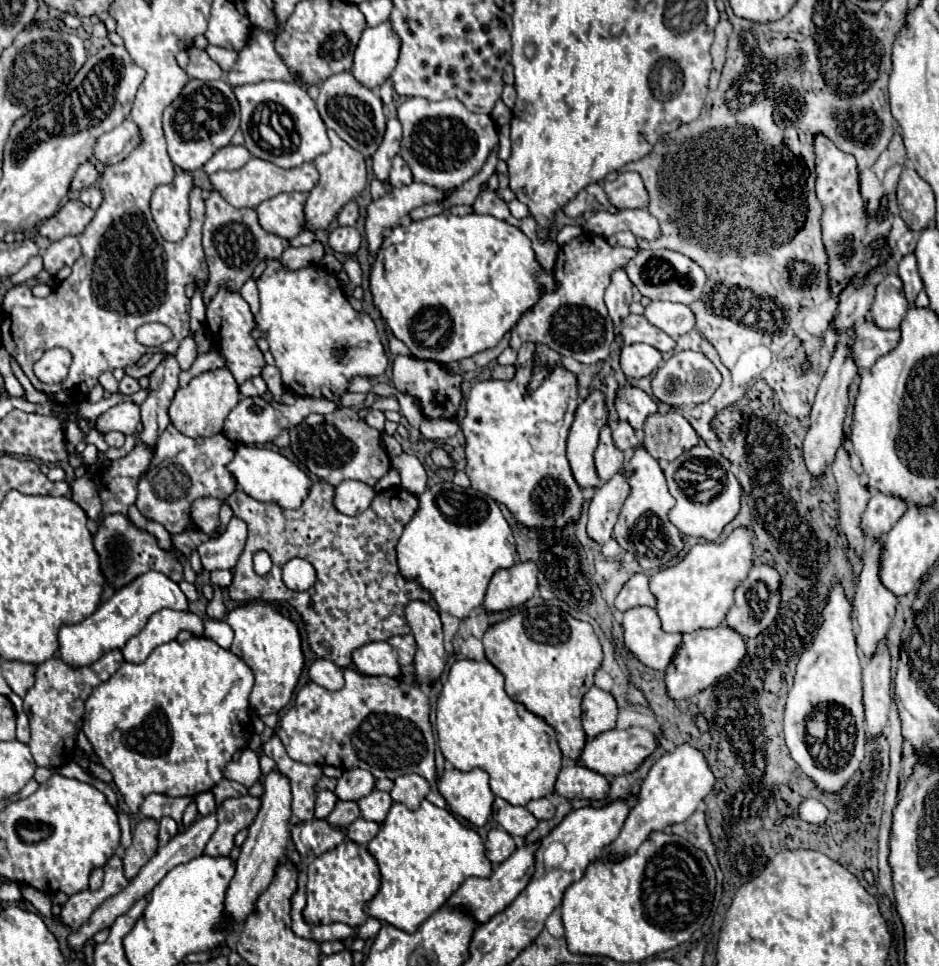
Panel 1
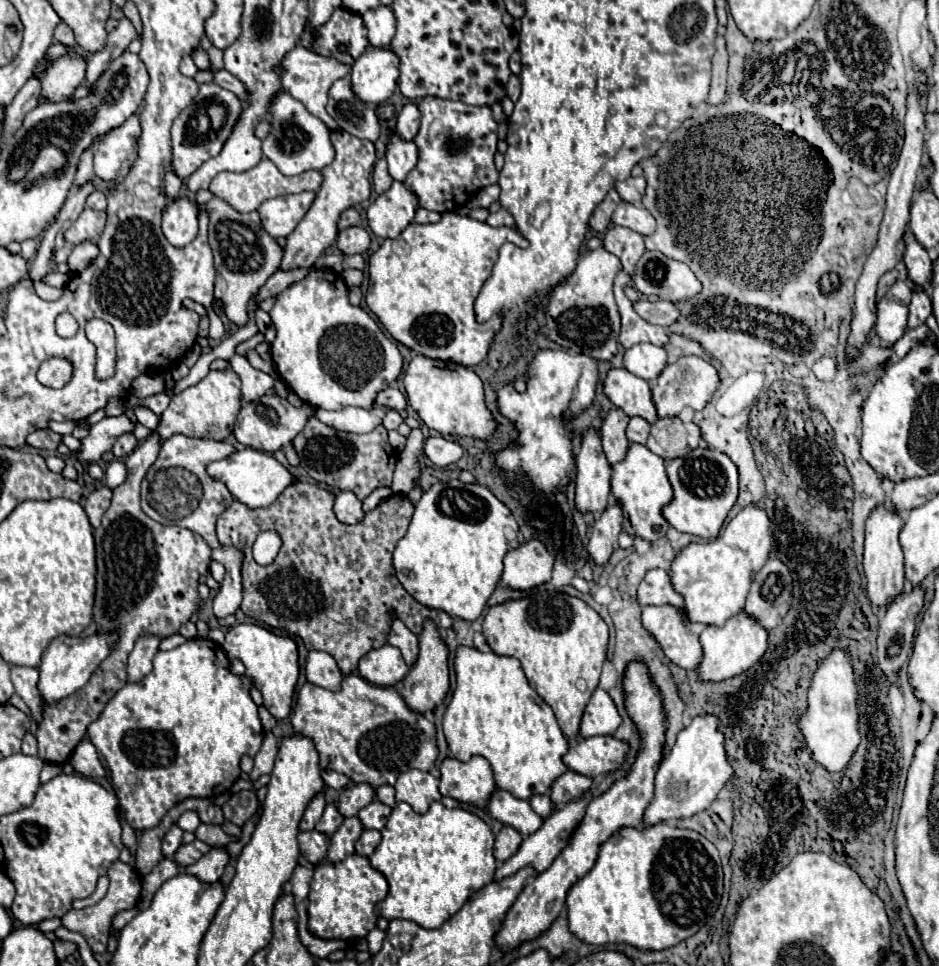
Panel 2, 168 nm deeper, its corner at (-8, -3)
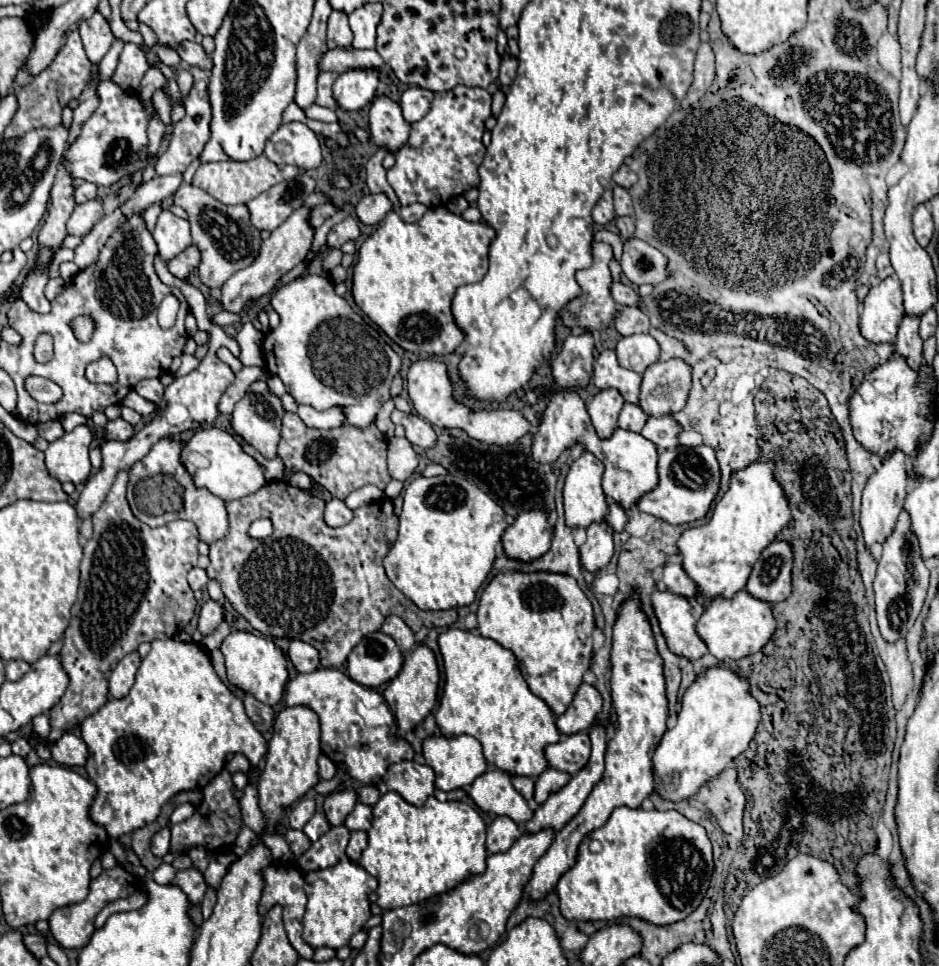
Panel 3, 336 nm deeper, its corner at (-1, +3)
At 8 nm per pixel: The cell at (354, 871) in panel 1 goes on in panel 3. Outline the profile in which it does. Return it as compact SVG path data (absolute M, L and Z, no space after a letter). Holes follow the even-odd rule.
M341 859L337 865L305 873L307 911L303 917L303 939L313 947L339 949L349 945L349 939L365 925L371 917L369 893L377 889L377 879L369 875L361 865Z

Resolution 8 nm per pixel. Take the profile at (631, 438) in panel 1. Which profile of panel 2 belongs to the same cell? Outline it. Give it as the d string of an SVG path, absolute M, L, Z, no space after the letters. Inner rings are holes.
M632 417L628 423L628 429L626 429L626 437L630 443L642 443L644 445L648 439L648 431L650 431L650 425L642 417Z

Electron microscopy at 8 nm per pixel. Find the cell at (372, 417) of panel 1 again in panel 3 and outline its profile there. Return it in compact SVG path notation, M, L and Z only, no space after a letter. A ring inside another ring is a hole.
M395 409L391 419L395 425L403 425L409 429L409 441L413 445L419 445L419 447L433 447L435 445L437 435L435 435L433 427L425 419L421 419L419 415L415 415L415 413L407 415L407 413L401 413Z

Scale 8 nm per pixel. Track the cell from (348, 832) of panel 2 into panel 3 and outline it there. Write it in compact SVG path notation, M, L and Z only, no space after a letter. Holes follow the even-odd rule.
M345 825L331 827L319 841L315 841L299 859L299 867L307 871L327 869L345 857L345 847L349 843L349 829Z

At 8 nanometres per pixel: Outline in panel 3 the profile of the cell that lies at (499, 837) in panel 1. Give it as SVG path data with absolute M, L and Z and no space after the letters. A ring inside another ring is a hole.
M495 817L495 821L487 827L487 851L489 853L503 853L519 837L521 837L521 831L513 819Z

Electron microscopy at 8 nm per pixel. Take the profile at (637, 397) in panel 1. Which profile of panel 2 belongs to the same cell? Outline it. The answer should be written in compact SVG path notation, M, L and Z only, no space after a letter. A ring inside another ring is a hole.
M626 369L608 371L608 377L604 381L604 393L628 417L642 417L648 423L654 423L658 419L648 383L640 377L634 377Z

